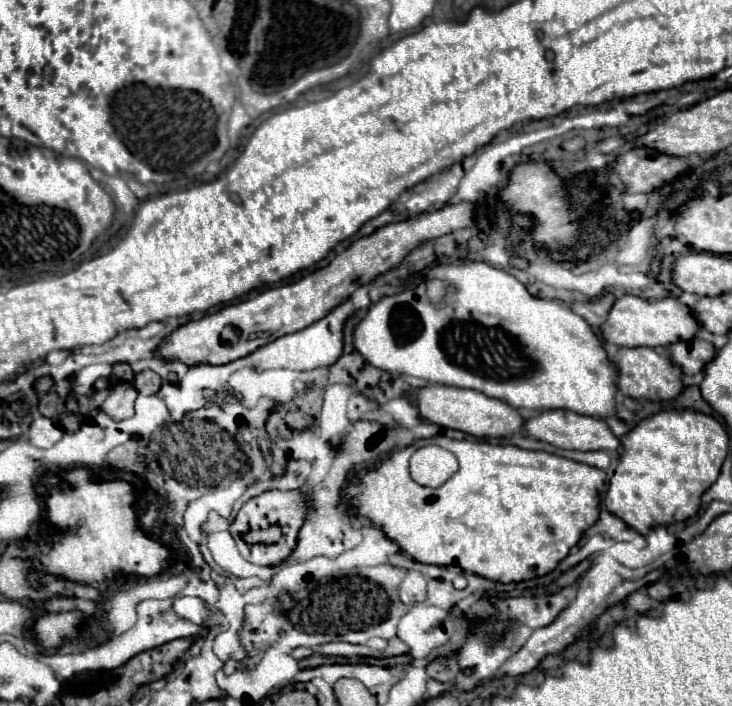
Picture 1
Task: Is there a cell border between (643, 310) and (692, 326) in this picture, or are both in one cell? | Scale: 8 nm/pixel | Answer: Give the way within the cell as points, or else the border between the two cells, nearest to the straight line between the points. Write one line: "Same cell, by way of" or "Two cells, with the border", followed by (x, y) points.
Same cell, by way of (660, 323)

